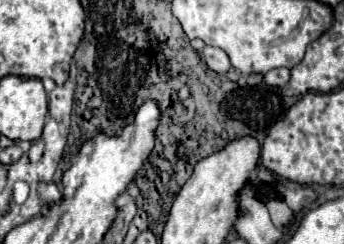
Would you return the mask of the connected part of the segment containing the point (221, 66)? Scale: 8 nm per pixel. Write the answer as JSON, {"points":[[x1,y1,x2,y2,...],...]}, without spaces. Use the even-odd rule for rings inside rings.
{"points":[[205,46,205,48,203,48,203,58,205,58,207,68,213,70,213,72,217,72,217,74,225,74,225,72,231,68,227,54,225,54,223,50,219,50,219,48]]}

